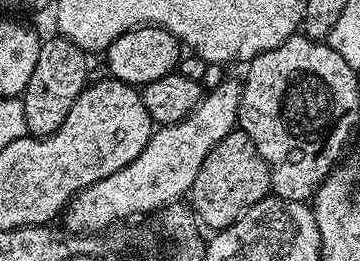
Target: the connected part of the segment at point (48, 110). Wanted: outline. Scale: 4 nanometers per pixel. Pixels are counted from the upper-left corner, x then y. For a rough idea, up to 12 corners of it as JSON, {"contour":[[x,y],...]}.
{"contour":[[46,38],[24,104],[27,135],[47,138],[88,85],[87,51]]}

